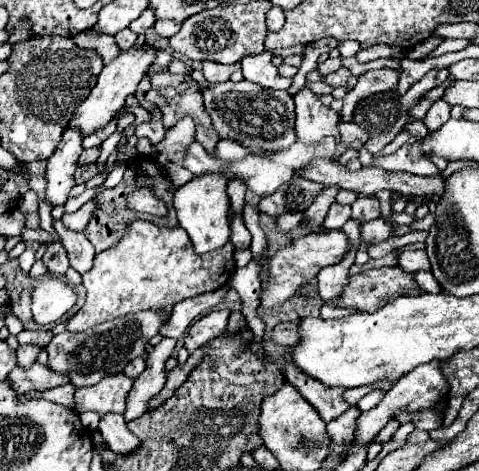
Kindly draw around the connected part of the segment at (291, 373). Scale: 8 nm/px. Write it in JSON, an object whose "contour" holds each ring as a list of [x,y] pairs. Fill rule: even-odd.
{"contour":[[[292,363],[286,365],[284,369],[284,377],[288,383],[292,383],[302,395],[306,401],[310,401],[320,417],[328,423],[330,419],[336,419],[338,415],[342,415],[350,405],[342,399],[342,393],[344,389],[342,387],[324,387],[322,383],[310,379],[308,375],[300,373]]]}

